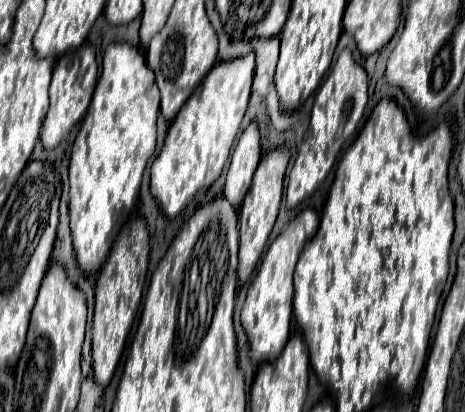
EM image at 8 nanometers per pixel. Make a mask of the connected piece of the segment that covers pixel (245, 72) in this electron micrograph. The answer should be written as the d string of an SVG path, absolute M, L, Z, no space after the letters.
M253 52L215 64L171 122L165 144L151 166L151 194L167 218L175 218L199 188L209 188L219 178L247 108L253 70Z

